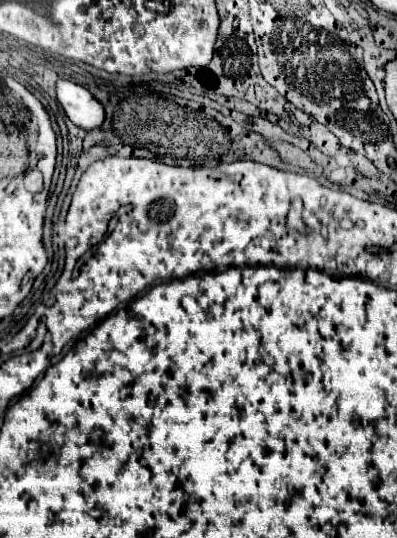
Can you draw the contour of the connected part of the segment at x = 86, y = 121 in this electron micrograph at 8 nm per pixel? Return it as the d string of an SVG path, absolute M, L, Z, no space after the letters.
M70 80L56 82L56 98L66 116L82 130L92 130L104 122L102 104L80 84Z

